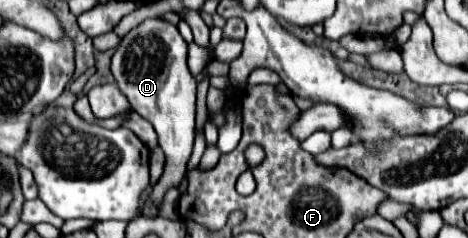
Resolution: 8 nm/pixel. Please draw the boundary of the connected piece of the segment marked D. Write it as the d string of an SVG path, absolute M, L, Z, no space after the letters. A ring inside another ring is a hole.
M147 18L121 38L111 58L111 72L119 90L129 100L131 108L153 124L159 136L159 144L167 156L165 172L155 184L143 208L143 216L155 218L159 214L159 204L163 200L163 194L173 184L181 182L187 160L193 150L197 84L187 66L187 42L173 24L161 18Z

